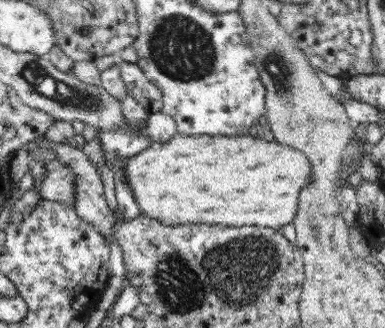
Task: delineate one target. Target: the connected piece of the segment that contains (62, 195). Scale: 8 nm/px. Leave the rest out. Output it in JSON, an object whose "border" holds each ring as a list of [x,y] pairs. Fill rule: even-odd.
{"border":[[[59,159],[46,161],[43,178],[34,182],[34,188],[43,199],[57,201],[74,206],[75,185],[74,174],[71,169]]]}

